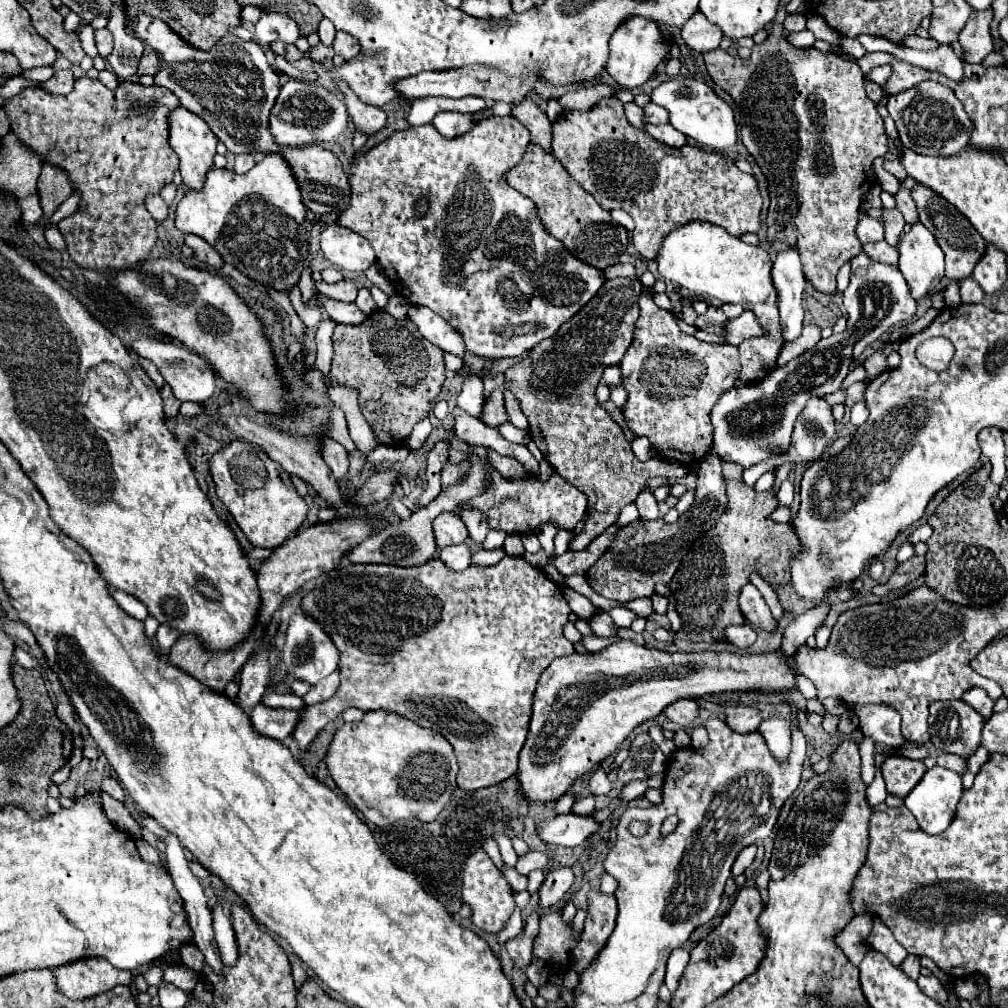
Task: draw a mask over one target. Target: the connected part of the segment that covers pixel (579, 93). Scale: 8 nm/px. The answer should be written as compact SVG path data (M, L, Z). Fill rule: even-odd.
M591 83L589 87L581 87L577 91L569 91L565 93L559 103L563 109L569 111L589 111L591 107L595 107L603 97L611 97L613 95L613 87L603 85L603 83Z

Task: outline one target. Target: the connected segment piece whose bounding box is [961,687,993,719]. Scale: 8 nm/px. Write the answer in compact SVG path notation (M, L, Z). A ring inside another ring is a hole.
M971 687L969 691L963 693L961 699L967 701L967 705L971 705L975 711L979 711L979 715L983 715L985 719L993 713L993 699L981 687Z

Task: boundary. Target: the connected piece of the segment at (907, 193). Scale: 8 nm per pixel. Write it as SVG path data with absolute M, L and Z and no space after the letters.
M907 177L905 181L903 181L903 189L895 195L895 201L897 201L897 209L903 213L903 217L905 217L905 221L909 223L909 225L913 225L913 223L917 223L919 221L919 217L917 217L917 211L915 211L915 201L911 199L911 187L915 185L915 181L911 179L911 177Z

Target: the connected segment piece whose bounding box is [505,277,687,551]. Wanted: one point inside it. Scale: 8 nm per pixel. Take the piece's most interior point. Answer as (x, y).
(555, 384)

